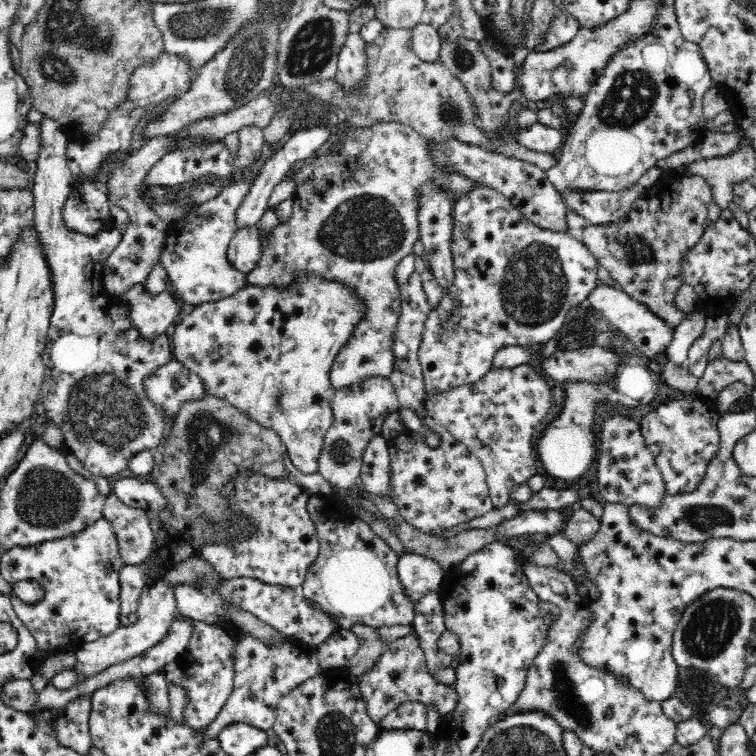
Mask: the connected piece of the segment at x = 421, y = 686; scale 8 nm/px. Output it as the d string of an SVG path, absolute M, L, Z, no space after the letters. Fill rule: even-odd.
M415 630L386 646L374 668L361 675L360 689L367 697L371 718L378 724L386 719L392 709L406 701L420 701L426 706L428 703L434 703L444 718L454 710L457 703L455 689L436 682L427 671L425 654Z

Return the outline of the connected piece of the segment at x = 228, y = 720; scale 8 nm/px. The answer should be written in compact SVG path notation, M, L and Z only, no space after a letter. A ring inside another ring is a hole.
M232 624L232 636L236 639L233 691L217 718L208 725L209 737L218 737L224 728L234 723L255 725L270 732L276 719L276 705L281 696L294 685L318 675L323 670L318 664L315 647L299 642L300 639L285 639L278 646L266 646L263 642L244 634L241 628L236 628L234 624Z

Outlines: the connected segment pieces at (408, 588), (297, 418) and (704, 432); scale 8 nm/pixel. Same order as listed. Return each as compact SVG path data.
M407 557L401 560L397 571L405 595L418 603L423 596L434 592L443 579L444 569L430 557Z
M316 277L299 279L299 284L296 288L292 288L292 291L285 291L283 288L262 288L250 285L235 292L232 296L197 305L194 308L187 308L174 325L171 345L174 348L174 359L184 363L184 366L187 366L194 374L202 378L209 395L226 399L243 413L248 413L258 423L276 431L280 435L282 444L284 444L295 468L304 474L314 474L314 472L319 470L319 456L324 446L324 438L326 438L328 428L333 423L331 398L335 389L330 383L329 368L340 347L351 336L354 325L360 320L361 316L360 304L357 303L352 291L344 287L344 285L325 282L324 280L316 279Z
M694 397L663 403L641 418L644 439L662 471L666 492L687 493L696 490L708 468L708 461L712 460L717 449L719 432L716 421L719 416L714 401Z

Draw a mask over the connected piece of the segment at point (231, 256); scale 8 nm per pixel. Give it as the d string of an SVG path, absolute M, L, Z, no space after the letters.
M256 226L234 233L226 252L226 261L234 271L246 275L256 268L262 252L260 235Z

